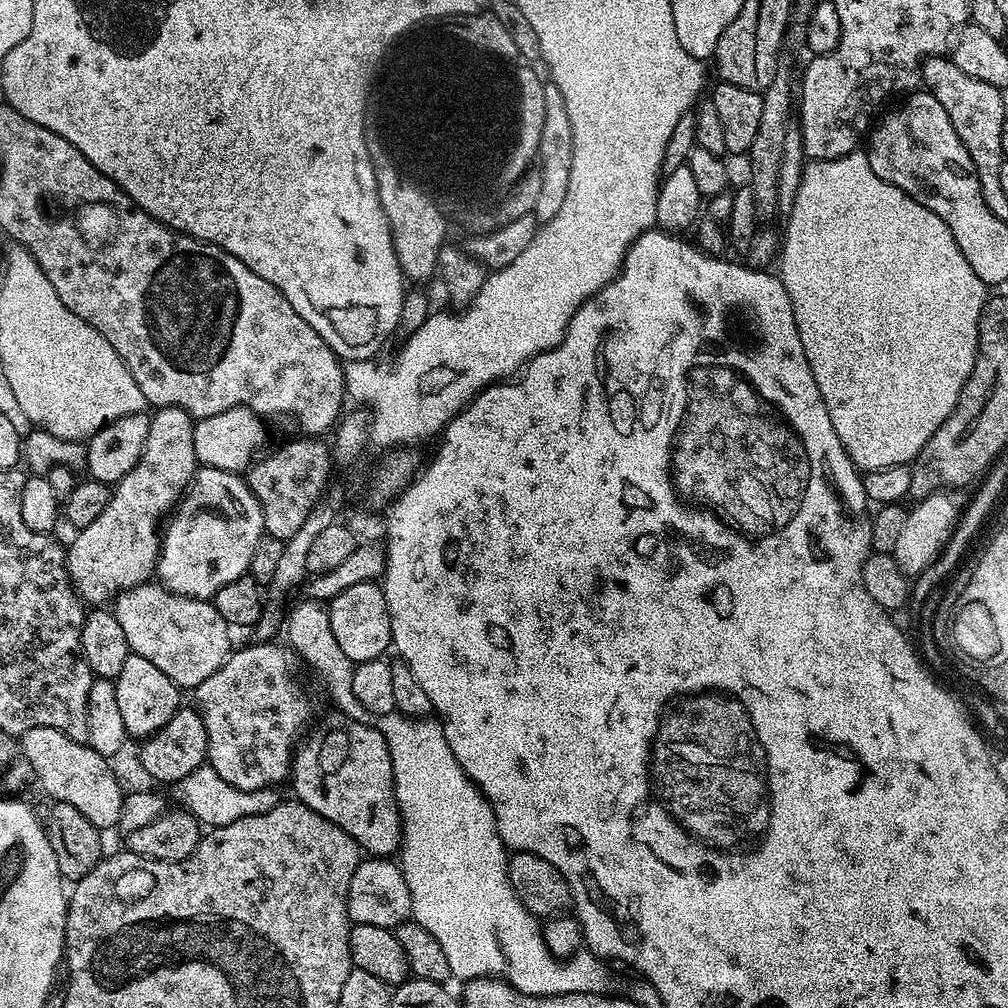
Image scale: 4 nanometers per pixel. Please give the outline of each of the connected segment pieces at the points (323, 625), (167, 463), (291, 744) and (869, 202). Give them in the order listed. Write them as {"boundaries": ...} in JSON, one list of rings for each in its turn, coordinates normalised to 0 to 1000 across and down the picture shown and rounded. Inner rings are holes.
{"boundaries":[[[[299,594],[299,599],[284,611],[284,627],[286,623],[285,638],[313,665],[314,669],[321,671],[321,677],[329,688],[329,694],[334,698],[336,705],[345,710],[348,714],[358,716],[366,713],[364,704],[351,692],[349,684],[349,669],[347,664],[350,662],[349,655],[339,649],[339,644],[335,642],[335,636],[331,633],[331,625],[327,625],[327,613],[325,612],[324,602],[316,595]]],[[[155,405],[150,415],[141,454],[137,454],[129,470],[113,481],[105,506],[89,522],[78,525],[71,541],[66,541],[63,563],[67,565],[67,578],[84,600],[106,600],[120,587],[144,578],[154,568],[161,517],[179,499],[194,470],[192,415],[180,405]]],[[[249,638],[243,643],[235,642],[222,660],[212,665],[212,669],[208,669],[204,677],[192,684],[192,698],[204,720],[205,757],[216,766],[221,775],[240,785],[277,780],[281,774],[283,777],[287,773],[292,743],[300,727],[307,721],[306,713],[310,710],[310,698],[306,695],[305,688],[294,680],[294,675],[290,672],[290,666],[294,663],[293,657],[290,656],[291,648],[281,638]]],[[[857,149],[826,159],[799,162],[796,181],[792,185],[786,210],[780,215],[780,222],[782,227],[776,230],[776,245],[772,250],[772,273],[786,301],[792,335],[796,335],[800,359],[804,359],[808,379],[812,379],[812,387],[815,391],[815,399],[819,399],[823,419],[827,419],[827,431],[831,431],[831,438],[835,438],[839,450],[854,469],[871,466],[871,462],[904,461],[915,442],[923,438],[927,427],[931,427],[931,423],[935,423],[935,419],[938,419],[941,411],[948,406],[950,395],[958,383],[958,375],[962,375],[962,367],[966,367],[978,283],[970,276],[970,272],[966,272],[966,268],[962,268],[962,260],[954,256],[954,248],[950,248],[950,240],[946,240],[946,232],[942,232],[938,220],[903,196],[903,192],[891,188],[891,185],[875,181],[875,177],[863,169],[861,153]]]]}

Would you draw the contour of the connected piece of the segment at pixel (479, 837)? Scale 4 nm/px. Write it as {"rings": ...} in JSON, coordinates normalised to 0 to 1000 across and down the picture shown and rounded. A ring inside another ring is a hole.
{"rings":[[[388,706],[382,710],[376,711],[372,715],[371,721],[377,725],[377,730],[383,732],[383,740],[387,744],[387,756],[389,757],[389,767],[391,768],[391,784],[393,785],[393,795],[397,805],[397,818],[401,820],[401,832],[397,835],[395,846],[395,856],[397,865],[403,871],[403,879],[407,879],[407,895],[409,896],[408,912],[417,917],[427,927],[431,927],[431,932],[435,934],[435,938],[442,945],[442,954],[446,958],[448,968],[456,971],[456,974],[472,972],[475,968],[491,968],[497,972],[504,973],[518,986],[527,988],[553,988],[554,986],[573,986],[574,984],[594,984],[602,985],[607,976],[607,968],[603,965],[600,953],[594,948],[582,942],[575,942],[570,947],[563,951],[553,951],[544,941],[540,934],[540,922],[537,914],[514,895],[514,887],[510,887],[510,879],[506,879],[504,870],[504,851],[505,842],[496,830],[496,824],[492,818],[492,809],[490,804],[484,799],[484,794],[479,786],[472,781],[470,775],[465,772],[458,764],[454,752],[450,752],[450,744],[446,744],[446,736],[442,736],[440,719],[429,712],[414,712],[412,710],[403,710],[400,706]]]}

